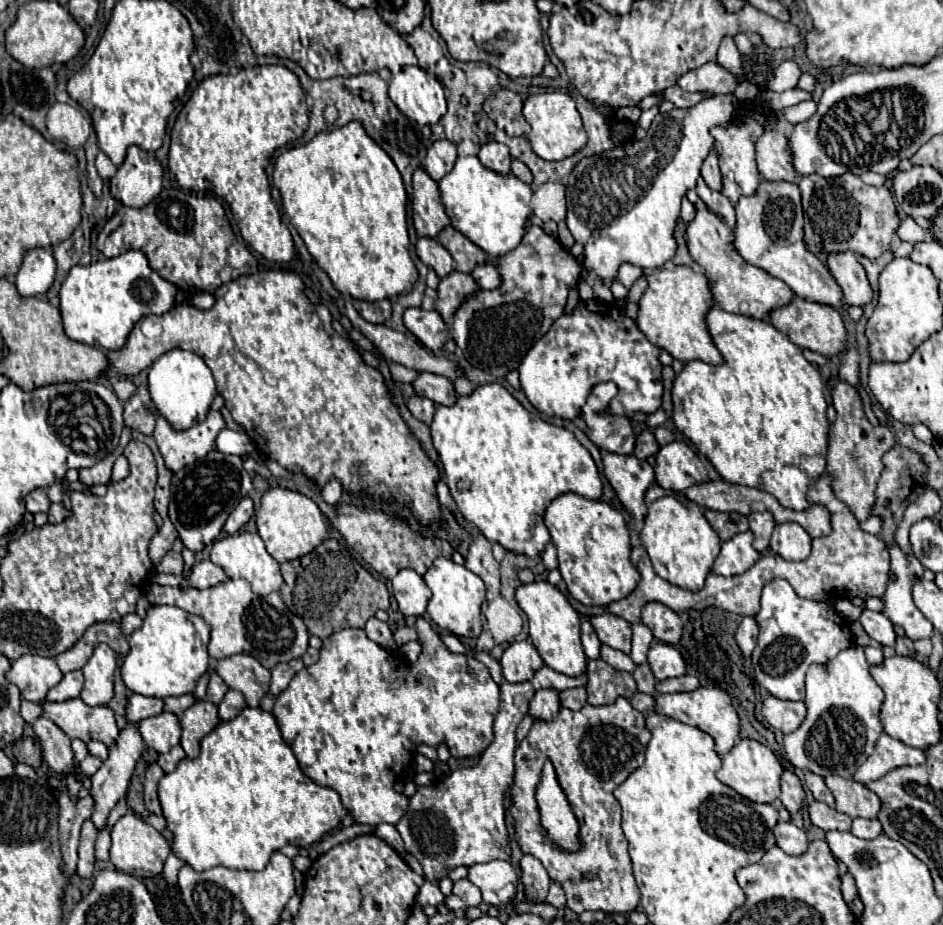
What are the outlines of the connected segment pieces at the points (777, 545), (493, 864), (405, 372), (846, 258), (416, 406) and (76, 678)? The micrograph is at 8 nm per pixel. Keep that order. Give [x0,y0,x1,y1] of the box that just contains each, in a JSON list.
[[771,522,811,560],[467,860,517,906],[389,364,417,384],[827,252,873,306],[407,396,435,424],[47,670,83,702]]

